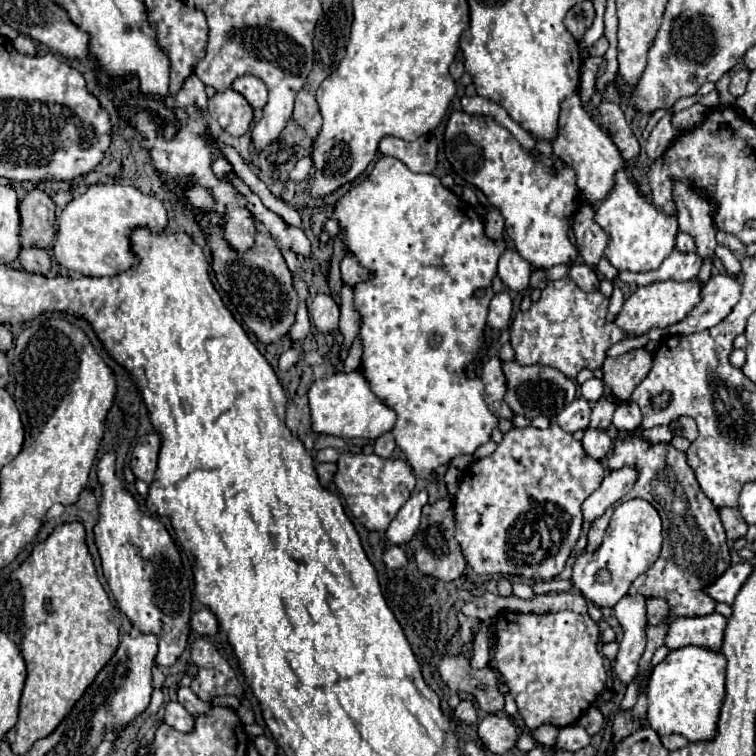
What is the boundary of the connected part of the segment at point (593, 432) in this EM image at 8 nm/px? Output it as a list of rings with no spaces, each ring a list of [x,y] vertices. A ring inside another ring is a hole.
[[[588,428],[588,430],[584,432],[582,446],[584,446],[584,450],[586,450],[588,456],[592,456],[592,458],[596,458],[596,460],[602,460],[602,458],[608,454],[608,450],[610,450],[612,440],[610,440],[610,436],[606,434],[606,430]]]

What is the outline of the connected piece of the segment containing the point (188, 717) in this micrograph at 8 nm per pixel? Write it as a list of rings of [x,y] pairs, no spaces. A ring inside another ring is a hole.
[[[170,700],[170,702],[166,702],[164,722],[170,724],[172,728],[180,730],[180,732],[190,732],[192,724],[194,724],[194,718],[192,718],[192,714],[180,702]]]

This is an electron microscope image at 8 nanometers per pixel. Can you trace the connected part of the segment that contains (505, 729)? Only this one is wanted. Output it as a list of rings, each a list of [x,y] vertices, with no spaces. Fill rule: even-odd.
[[[488,714],[478,724],[478,738],[492,754],[504,754],[516,744],[518,730],[508,722],[506,714]]]

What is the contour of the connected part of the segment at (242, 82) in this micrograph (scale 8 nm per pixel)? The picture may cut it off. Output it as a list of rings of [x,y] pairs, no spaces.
[[[240,76],[240,78],[236,78],[232,88],[236,92],[240,92],[248,100],[248,104],[252,108],[262,108],[266,104],[266,100],[268,100],[266,84],[256,76]]]

